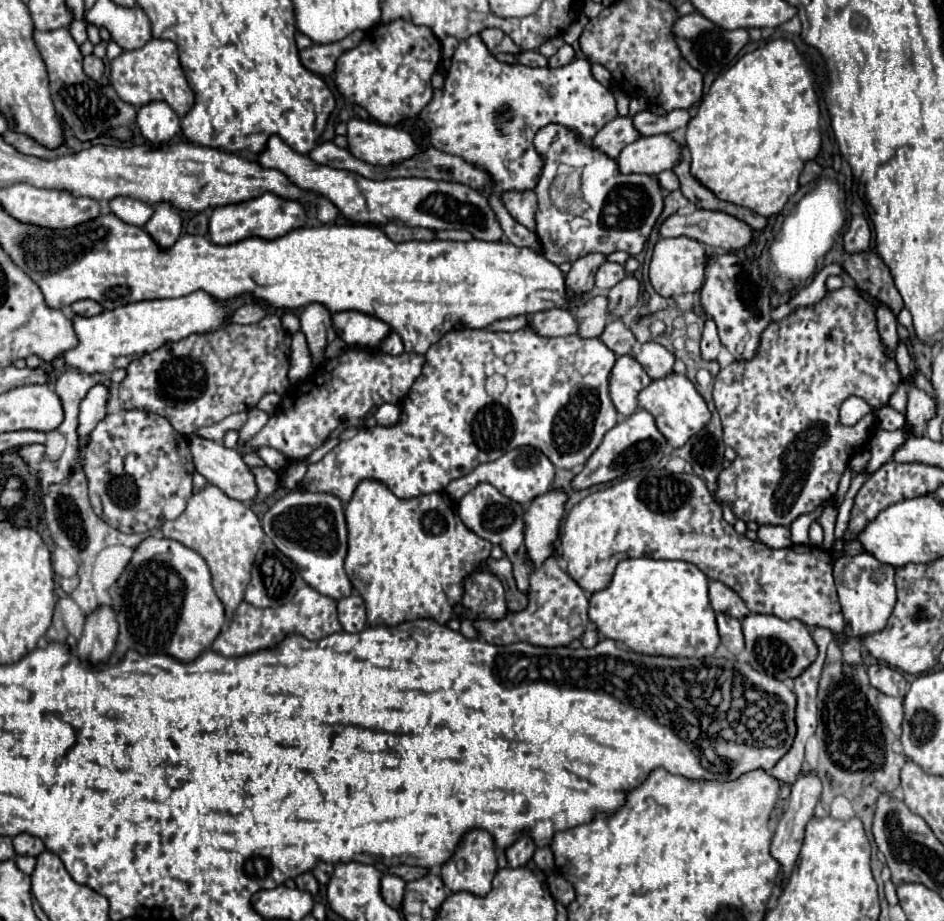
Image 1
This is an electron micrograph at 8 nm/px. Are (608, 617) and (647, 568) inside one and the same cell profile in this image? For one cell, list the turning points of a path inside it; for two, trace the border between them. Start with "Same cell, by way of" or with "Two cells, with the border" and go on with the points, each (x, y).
Same cell, by way of (617, 600)

